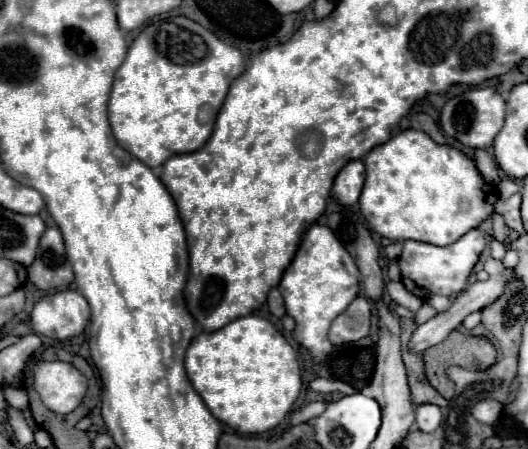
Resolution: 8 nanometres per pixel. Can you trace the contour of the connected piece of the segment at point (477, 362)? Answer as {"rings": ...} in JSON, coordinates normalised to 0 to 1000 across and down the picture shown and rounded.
{"rings":[[[858,735],[835,766],[809,775],[801,784],[809,846],[847,886],[858,886],[858,864],[850,864],[850,842],[843,824],[858,811],[869,811],[884,824],[922,824],[941,802],[938,771],[911,748],[881,748],[869,735]]]}

